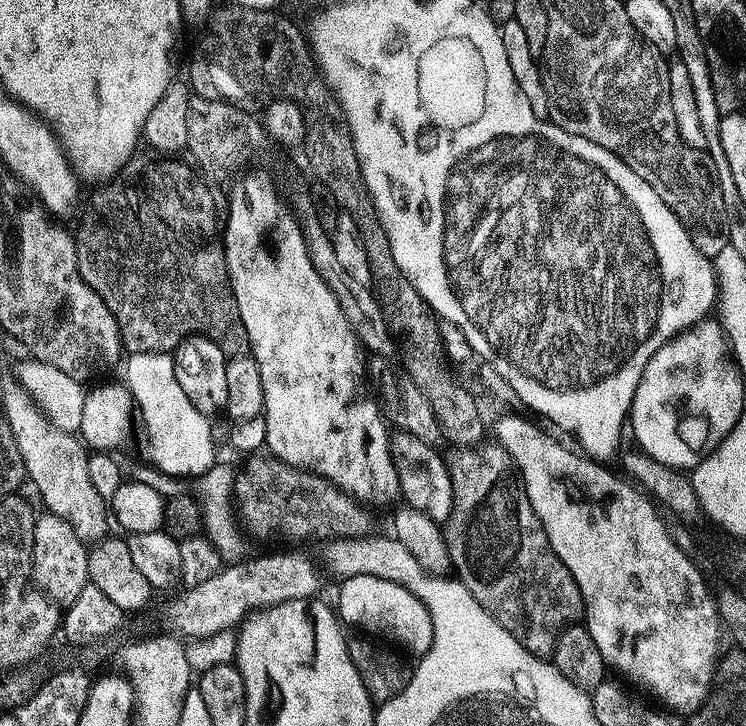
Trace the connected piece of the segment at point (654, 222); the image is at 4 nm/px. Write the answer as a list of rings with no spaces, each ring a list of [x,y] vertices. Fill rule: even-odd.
[[[670,213],[669,216],[666,216],[666,214],[646,216],[646,230],[650,232],[650,238],[652,238],[652,242],[654,242],[656,250],[658,250],[658,256],[664,258],[662,260],[664,276],[670,278],[666,282],[670,286],[668,296],[672,296],[672,298],[662,308],[660,328],[658,328],[658,340],[667,342],[677,335],[678,329],[681,326],[688,326],[691,320],[701,319],[702,302],[698,302],[698,298],[705,296],[708,302],[715,305],[717,297],[716,277],[713,274],[713,265],[710,263],[709,257],[702,255],[694,246],[690,234],[682,226],[682,222],[674,213]],[[705,266],[706,272],[704,274],[698,272],[698,270],[702,270]],[[696,274],[700,274],[700,279],[706,278],[706,282],[701,282]]]

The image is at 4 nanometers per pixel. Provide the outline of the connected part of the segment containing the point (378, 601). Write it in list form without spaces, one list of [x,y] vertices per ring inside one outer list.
[[[370,574],[350,576],[341,579],[339,584],[340,593],[336,596],[334,608],[345,625],[353,624],[364,631],[361,633],[371,634],[373,637],[385,636],[386,639],[401,644],[408,652],[423,654],[430,650],[432,619],[423,602],[412,592],[398,586],[398,582],[390,582],[386,578]]]

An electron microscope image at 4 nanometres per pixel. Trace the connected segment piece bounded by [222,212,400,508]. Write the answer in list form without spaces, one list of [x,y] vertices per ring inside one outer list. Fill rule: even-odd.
[[[276,212],[276,220],[268,220],[268,228],[236,228],[236,224],[230,224],[232,228],[229,228],[227,224],[223,225],[222,235],[224,237],[224,257],[228,262],[228,275],[229,279],[232,281],[232,293],[236,296],[236,301],[238,302],[238,310],[240,311],[240,317],[242,322],[246,326],[246,334],[248,335],[248,347],[250,349],[251,356],[258,362],[258,370],[262,374],[262,390],[264,391],[264,410],[262,413],[263,429],[264,429],[264,444],[266,445],[267,451],[271,455],[275,456],[276,459],[286,462],[292,468],[302,468],[306,472],[312,472],[315,476],[321,476],[326,479],[333,485],[335,488],[343,489],[343,492],[347,496],[351,496],[353,500],[359,502],[361,505],[369,506],[368,504],[373,504],[374,507],[380,508],[383,504],[392,504],[395,500],[398,500],[398,493],[400,491],[400,483],[396,480],[396,471],[394,470],[394,462],[392,461],[392,455],[388,452],[388,441],[386,437],[386,432],[384,436],[384,424],[382,421],[376,418],[359,418],[360,414],[367,415],[369,413],[369,408],[366,407],[365,403],[355,403],[353,399],[354,385],[355,385],[355,375],[356,372],[359,372],[359,369],[356,365],[356,360],[353,359],[353,350],[358,340],[355,336],[352,335],[352,328],[346,322],[346,318],[342,314],[342,310],[338,306],[338,302],[332,304],[332,299],[334,299],[334,294],[328,296],[330,290],[324,292],[324,287],[326,284],[322,282],[322,278],[316,280],[316,277],[319,276],[318,272],[314,268],[308,268],[308,265],[312,263],[312,259],[308,257],[308,248],[306,245],[306,236],[303,236],[301,225],[295,224],[293,220],[288,220],[288,216],[280,216],[280,212]]]

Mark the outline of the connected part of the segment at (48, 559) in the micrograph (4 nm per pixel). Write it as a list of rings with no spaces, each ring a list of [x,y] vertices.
[[[45,511],[36,516],[32,539],[32,579],[37,588],[57,606],[67,606],[82,594],[90,581],[88,578],[88,553],[86,544],[61,516]]]

